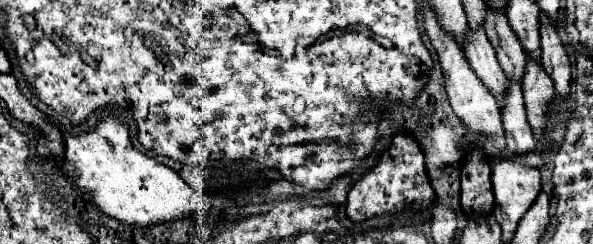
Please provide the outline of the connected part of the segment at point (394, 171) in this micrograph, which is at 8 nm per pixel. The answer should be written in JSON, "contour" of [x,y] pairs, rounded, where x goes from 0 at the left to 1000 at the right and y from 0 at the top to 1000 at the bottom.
{"contour":[[[673,537],[663,553],[659,594],[642,627],[632,684],[619,693],[592,766],[585,799],[585,881],[595,906],[616,906],[629,881],[663,873],[666,857],[680,857],[683,840],[696,832],[700,848],[720,848],[734,816],[734,791],[723,758],[717,660],[710,635],[710,602],[693,553]]]}

